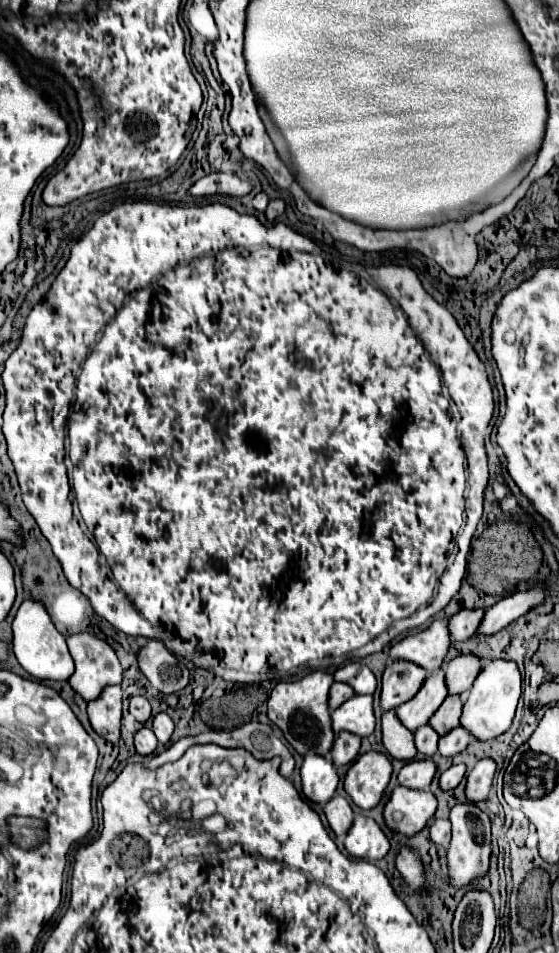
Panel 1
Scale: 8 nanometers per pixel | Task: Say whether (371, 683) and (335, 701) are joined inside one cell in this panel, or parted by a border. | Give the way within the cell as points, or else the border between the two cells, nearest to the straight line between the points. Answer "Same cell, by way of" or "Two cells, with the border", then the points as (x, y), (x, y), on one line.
Two cells, with the border (334, 681), (343, 684), (348, 684), (349, 686), (351, 686), (352, 691), (355, 691), (355, 695)

